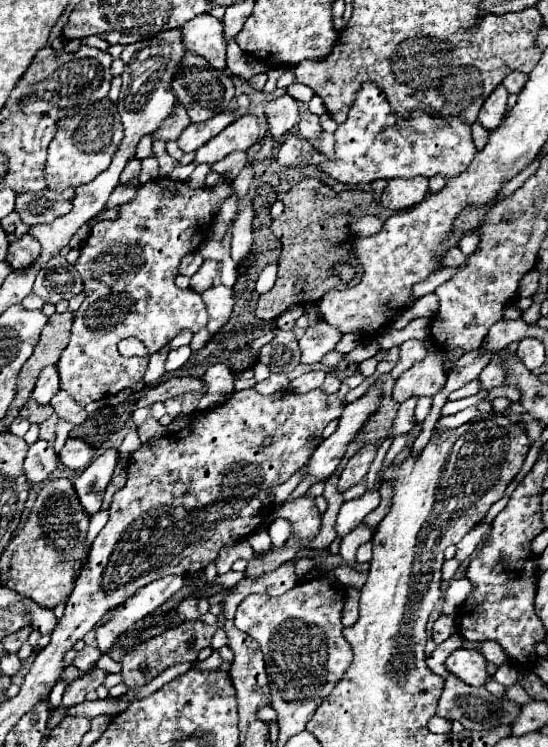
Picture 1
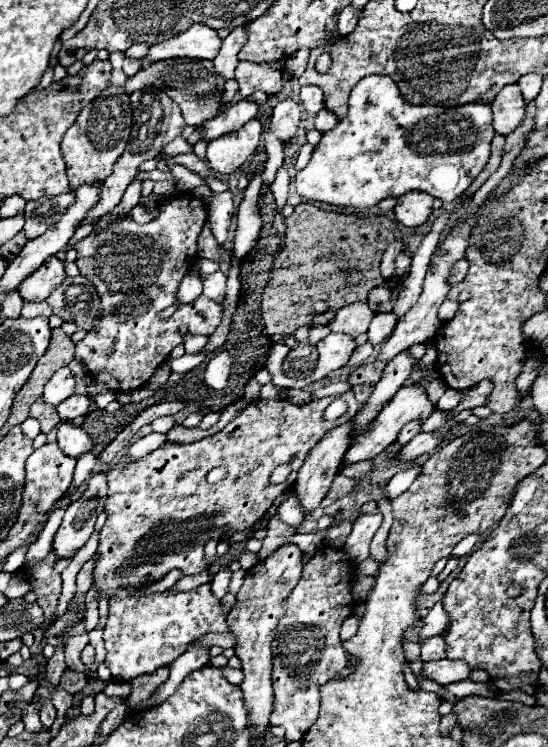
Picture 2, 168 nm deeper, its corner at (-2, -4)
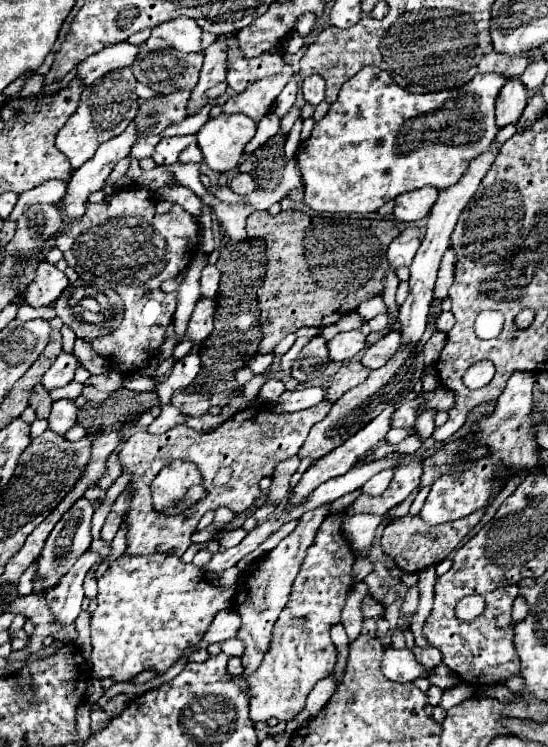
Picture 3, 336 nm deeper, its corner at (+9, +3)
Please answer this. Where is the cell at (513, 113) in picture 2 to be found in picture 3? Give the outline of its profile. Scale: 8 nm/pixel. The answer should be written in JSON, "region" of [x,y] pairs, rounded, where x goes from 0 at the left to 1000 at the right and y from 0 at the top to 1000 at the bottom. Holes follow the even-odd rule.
{"region":[[[925,107],[907,126],[903,163],[907,169],[940,166],[962,139],[962,120],[947,107]]]}

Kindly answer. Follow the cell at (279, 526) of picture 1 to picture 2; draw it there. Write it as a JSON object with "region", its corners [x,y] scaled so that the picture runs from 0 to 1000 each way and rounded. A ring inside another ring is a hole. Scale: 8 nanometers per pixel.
{"region":[[[529,657],[526,668],[518,668],[511,673],[507,689],[522,703],[544,703],[551,697],[551,684],[547,684],[547,673],[540,668],[540,657]]]}

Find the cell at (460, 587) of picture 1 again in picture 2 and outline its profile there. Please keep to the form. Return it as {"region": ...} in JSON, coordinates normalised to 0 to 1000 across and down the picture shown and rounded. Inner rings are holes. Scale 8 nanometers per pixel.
{"region":[[[799,805],[799,807],[785,815],[785,821],[777,823],[774,837],[766,839],[766,847],[763,847],[766,861],[777,858],[777,855],[788,853],[788,850],[807,847],[807,845],[814,842],[814,837],[818,837],[818,823],[814,823],[814,818],[810,818],[810,813],[807,813],[807,805]]]}

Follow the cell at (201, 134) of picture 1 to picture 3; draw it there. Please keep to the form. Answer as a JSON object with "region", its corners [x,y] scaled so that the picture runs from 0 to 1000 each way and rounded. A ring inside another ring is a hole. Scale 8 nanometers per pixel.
{"region":[[[524,88],[520,96],[487,102],[484,107],[469,107],[447,123],[422,129],[407,139],[407,153],[451,153],[469,163],[473,158],[495,150],[498,134],[509,129],[513,118],[531,107],[531,102],[535,102],[535,91]]]}

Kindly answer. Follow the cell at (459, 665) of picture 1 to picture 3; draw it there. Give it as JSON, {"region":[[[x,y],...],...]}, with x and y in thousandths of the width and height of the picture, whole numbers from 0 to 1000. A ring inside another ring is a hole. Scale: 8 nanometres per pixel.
{"region":[[[721,867],[703,870],[695,897],[717,913],[754,913],[765,905],[783,905],[794,900],[794,894],[768,892],[750,870],[721,870]]]}

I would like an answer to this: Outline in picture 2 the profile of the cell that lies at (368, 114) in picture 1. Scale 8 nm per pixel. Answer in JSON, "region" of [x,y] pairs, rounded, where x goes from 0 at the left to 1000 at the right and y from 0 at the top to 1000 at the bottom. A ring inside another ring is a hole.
{"region":[[[672,100],[639,124],[635,154],[609,173],[588,181],[566,218],[533,242],[536,253],[566,272],[588,269],[609,277],[675,280],[704,264],[730,264],[745,256],[774,256],[810,272],[832,269],[876,234],[894,210],[894,138],[850,138],[839,143],[748,141],[726,122],[715,103]]]}

